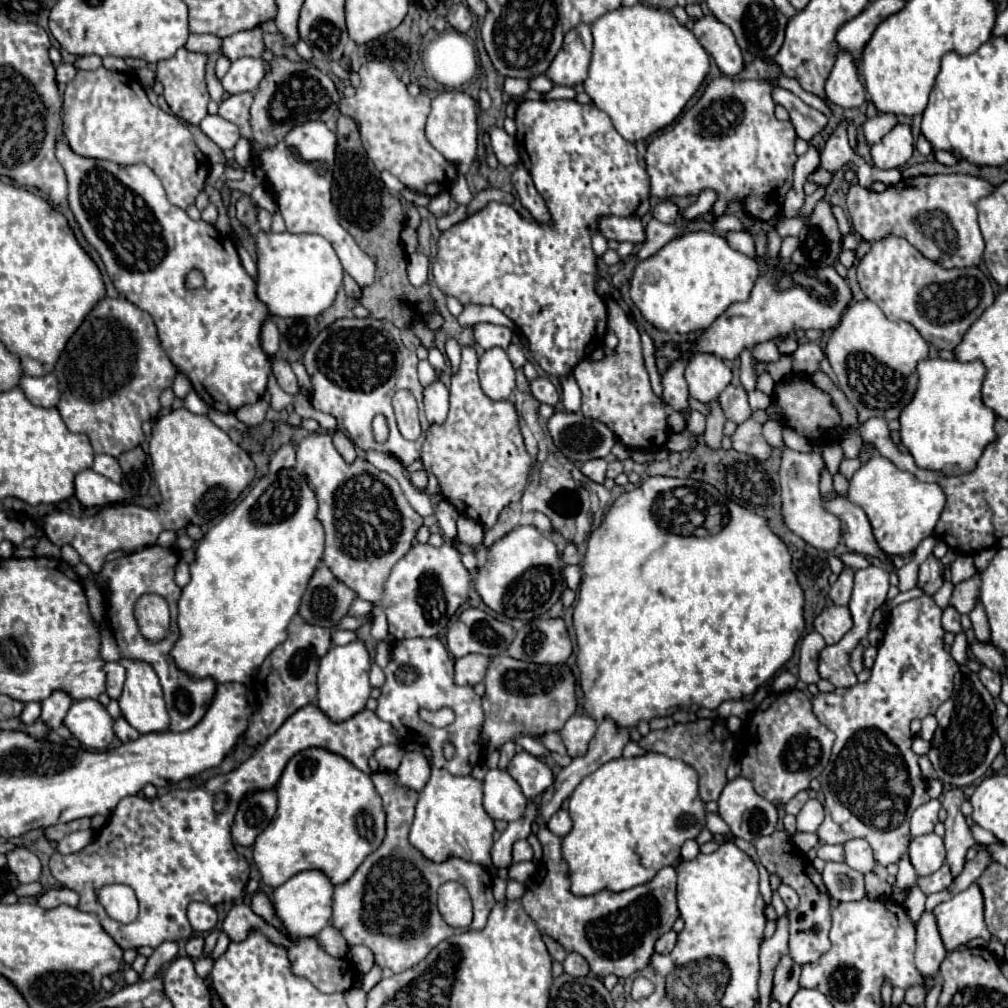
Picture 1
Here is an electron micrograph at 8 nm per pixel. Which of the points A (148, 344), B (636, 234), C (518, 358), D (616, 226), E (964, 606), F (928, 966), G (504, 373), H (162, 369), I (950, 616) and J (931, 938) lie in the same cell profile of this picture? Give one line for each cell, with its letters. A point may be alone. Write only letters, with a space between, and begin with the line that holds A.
A H
B D
C
E
F J
G
I

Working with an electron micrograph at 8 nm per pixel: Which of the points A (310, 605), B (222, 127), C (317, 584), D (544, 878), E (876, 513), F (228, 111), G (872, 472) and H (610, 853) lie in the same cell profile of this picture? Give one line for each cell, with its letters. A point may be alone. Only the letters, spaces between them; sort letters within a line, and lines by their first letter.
A C
B
D
E G
F
H

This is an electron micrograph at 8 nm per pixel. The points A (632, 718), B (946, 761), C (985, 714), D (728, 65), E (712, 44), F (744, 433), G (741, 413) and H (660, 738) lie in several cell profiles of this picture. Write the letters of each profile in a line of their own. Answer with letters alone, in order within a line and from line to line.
A
B C
D E
F
G
H

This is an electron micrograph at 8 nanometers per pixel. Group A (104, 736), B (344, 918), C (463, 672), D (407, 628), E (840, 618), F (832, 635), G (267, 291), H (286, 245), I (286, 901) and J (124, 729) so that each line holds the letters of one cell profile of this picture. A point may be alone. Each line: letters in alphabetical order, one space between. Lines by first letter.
A
B
C
D
E F
G H
I
J

